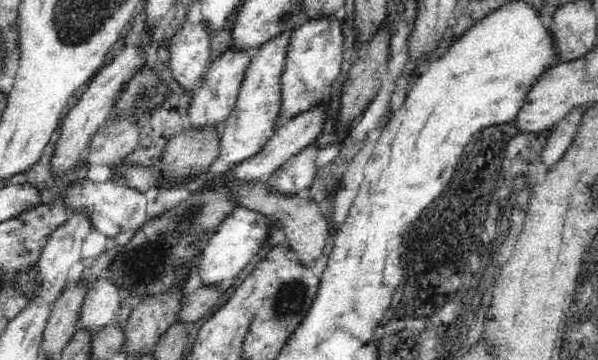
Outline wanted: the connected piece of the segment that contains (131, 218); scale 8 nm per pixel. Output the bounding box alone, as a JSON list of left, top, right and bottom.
[61,177,149,238]

